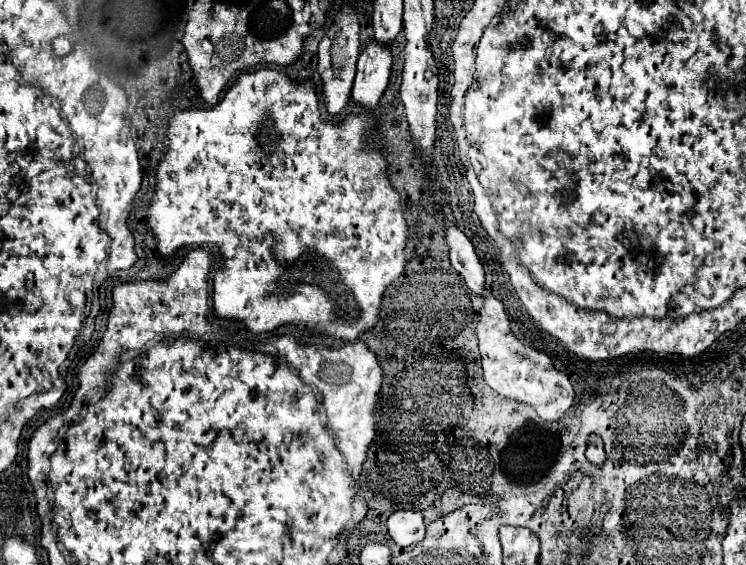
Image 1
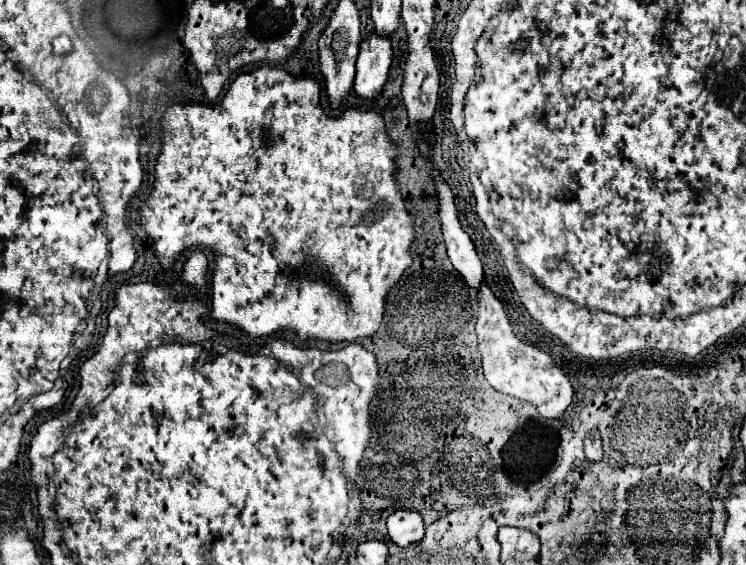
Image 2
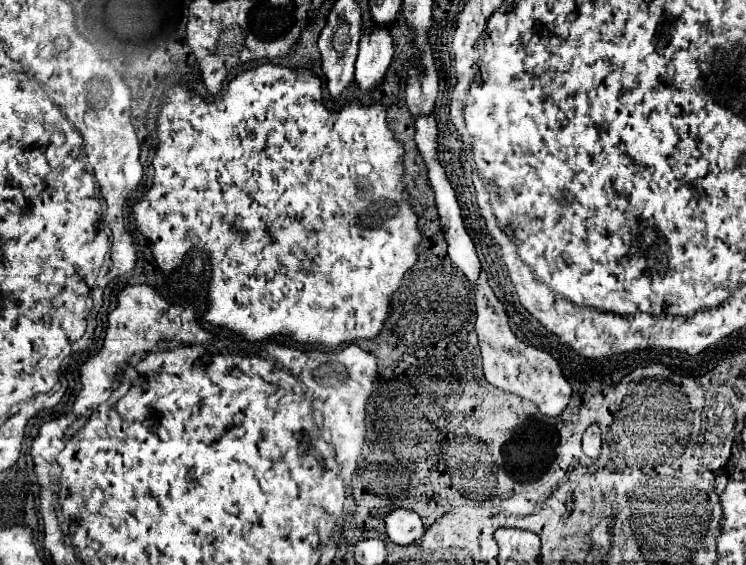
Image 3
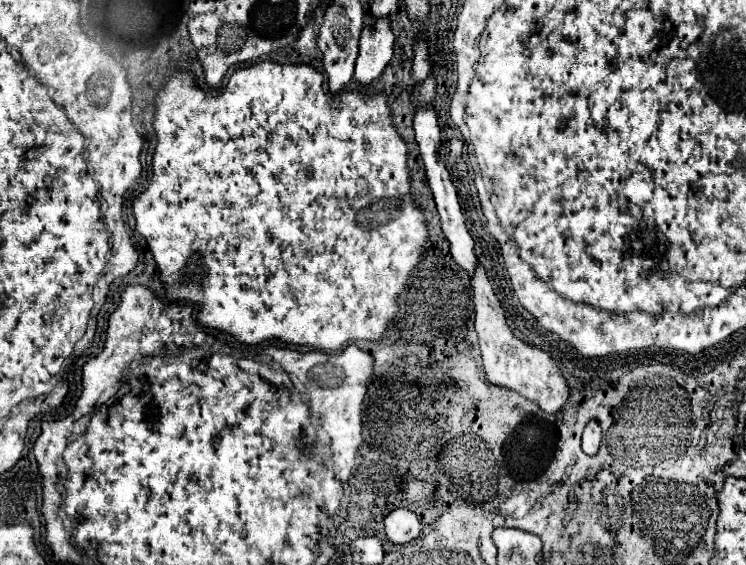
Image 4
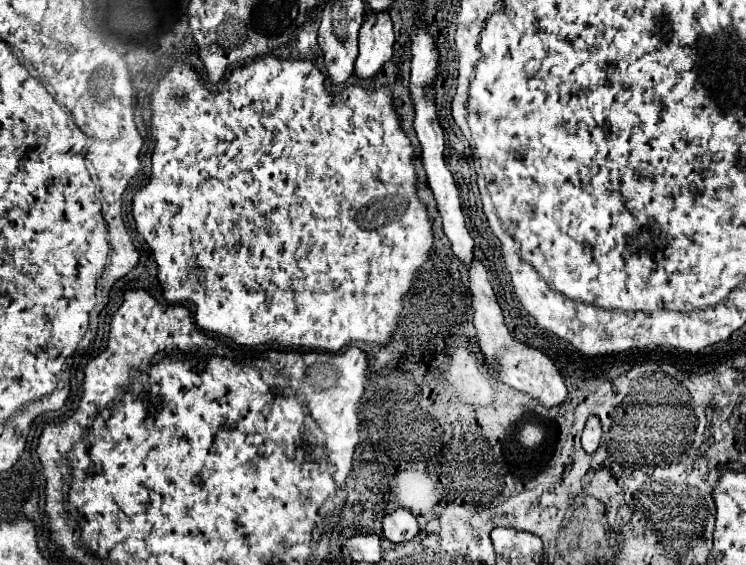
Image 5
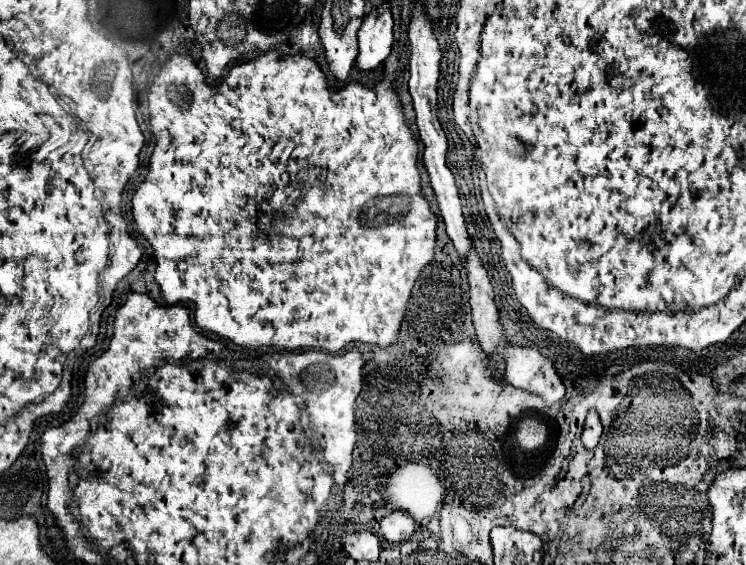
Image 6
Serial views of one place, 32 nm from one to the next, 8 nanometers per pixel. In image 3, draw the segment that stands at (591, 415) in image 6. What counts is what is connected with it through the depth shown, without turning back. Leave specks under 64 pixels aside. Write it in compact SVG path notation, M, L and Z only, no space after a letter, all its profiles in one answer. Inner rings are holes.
M590 424L586 428L586 432L584 432L584 438L582 438L582 450L584 450L586 456L598 458L600 446L602 446L602 442L600 442L600 428L596 424Z

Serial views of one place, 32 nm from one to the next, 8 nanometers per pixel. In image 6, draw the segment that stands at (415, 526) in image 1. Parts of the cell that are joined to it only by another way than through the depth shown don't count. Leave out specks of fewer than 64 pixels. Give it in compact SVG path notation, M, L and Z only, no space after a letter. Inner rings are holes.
M392 512L380 520L380 534L388 542L402 542L414 534L414 520L404 512Z

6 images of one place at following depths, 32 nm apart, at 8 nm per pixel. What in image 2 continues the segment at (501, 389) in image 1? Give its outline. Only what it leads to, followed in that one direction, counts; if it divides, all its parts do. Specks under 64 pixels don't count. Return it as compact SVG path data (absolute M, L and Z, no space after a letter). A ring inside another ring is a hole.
M482 280L478 288L478 320L476 334L482 354L482 368L486 380L500 390L502 394L516 396L538 408L544 418L560 418L572 402L572 384L566 374L556 366L550 354L544 350L520 342L508 322L508 316L502 308L502 302L492 294L488 284Z

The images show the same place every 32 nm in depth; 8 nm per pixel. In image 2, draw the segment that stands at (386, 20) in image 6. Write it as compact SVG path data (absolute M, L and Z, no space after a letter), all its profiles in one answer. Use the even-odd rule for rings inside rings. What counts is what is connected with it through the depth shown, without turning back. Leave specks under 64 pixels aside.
M372 32L360 42L360 54L356 60L354 90L358 96L374 98L382 92L388 80L388 68L392 64L392 44L388 36L376 36Z

